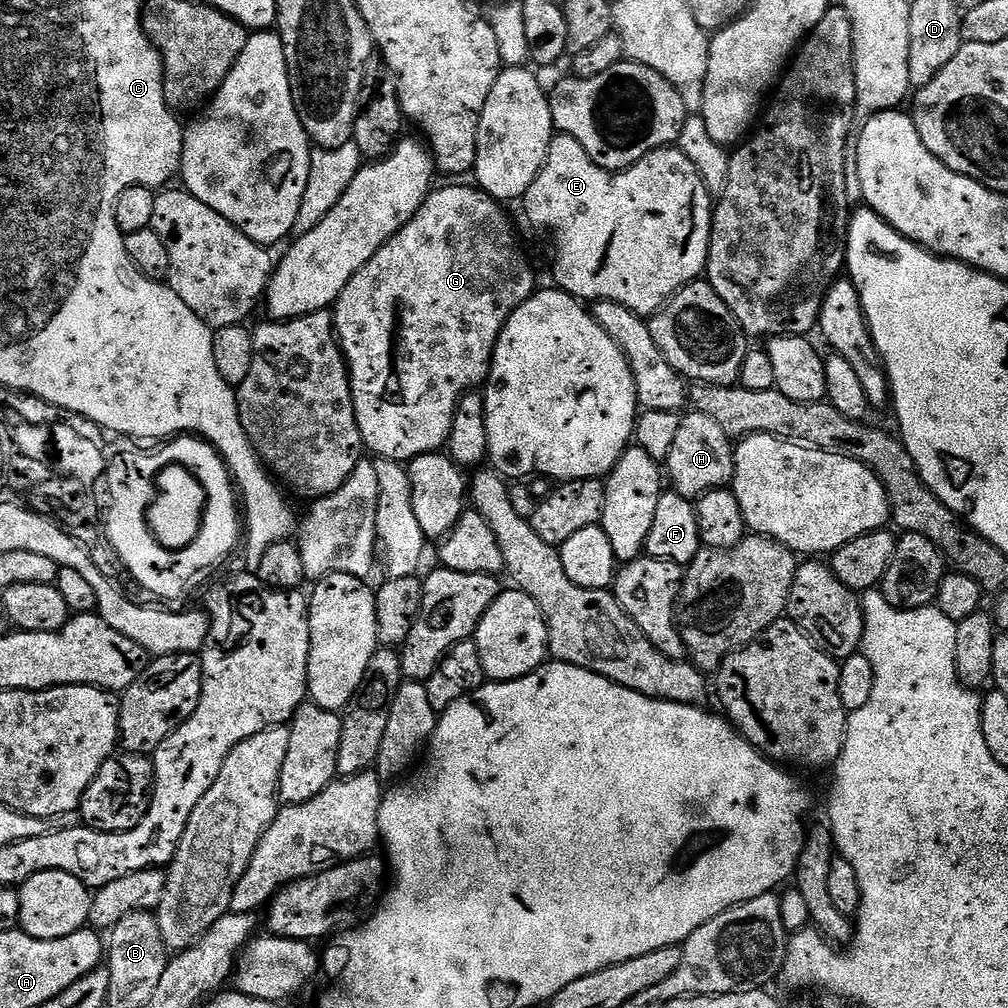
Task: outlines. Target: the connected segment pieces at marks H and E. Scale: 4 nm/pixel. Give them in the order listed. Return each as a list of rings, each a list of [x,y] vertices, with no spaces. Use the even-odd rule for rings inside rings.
[[[692,410],[689,411],[689,416],[686,414],[680,416],[680,425],[678,426],[678,435],[674,437],[674,446],[670,446],[670,454],[668,455],[666,461],[666,480],[670,483],[671,491],[682,494],[686,499],[690,501],[695,501],[697,498],[704,496],[710,490],[715,488],[726,488],[729,487],[732,483],[732,475],[736,469],[736,453],[734,451],[734,440],[733,437],[730,437],[726,434],[726,430],[722,430],[722,426],[718,426],[718,422],[714,422],[714,418],[710,418],[710,414],[702,414],[701,412]]]
[[[563,134],[553,135],[550,150],[546,154],[546,162],[540,173],[534,178],[530,190],[526,190],[526,194],[522,197],[523,204],[524,212],[534,227],[545,228],[546,231],[552,232],[552,240],[556,243],[556,261],[552,264],[552,276],[556,279],[553,280],[555,287],[559,288],[561,292],[569,292],[581,302],[595,302],[597,300],[618,302],[622,306],[634,310],[634,314],[651,318],[668,303],[668,299],[675,292],[679,292],[681,288],[692,281],[701,279],[708,267],[714,196],[713,193],[709,192],[708,184],[694,166],[694,162],[690,162],[688,155],[681,152],[679,147],[659,148],[646,154],[637,164],[631,164],[623,172],[608,172],[605,168],[599,168],[596,165],[590,158],[590,154],[586,154],[586,150],[582,150],[582,146],[577,140]]]

